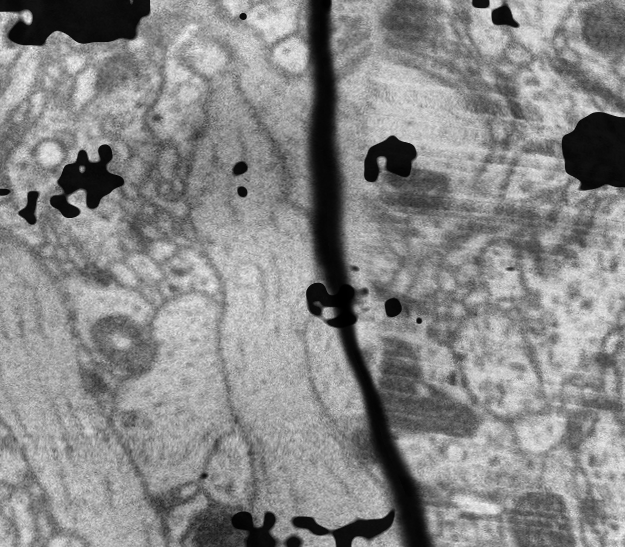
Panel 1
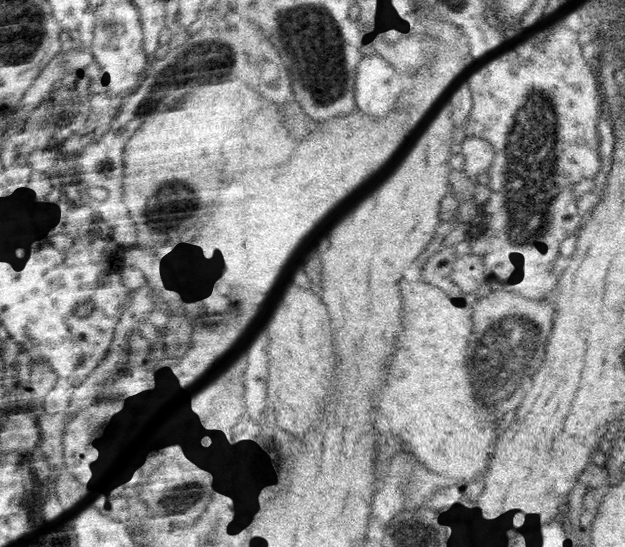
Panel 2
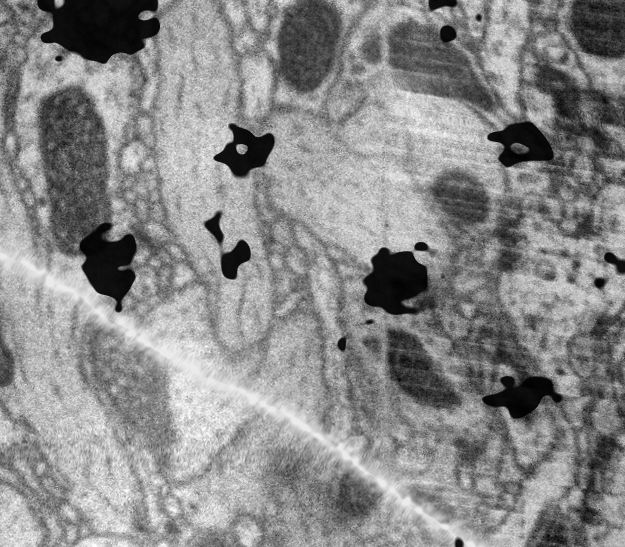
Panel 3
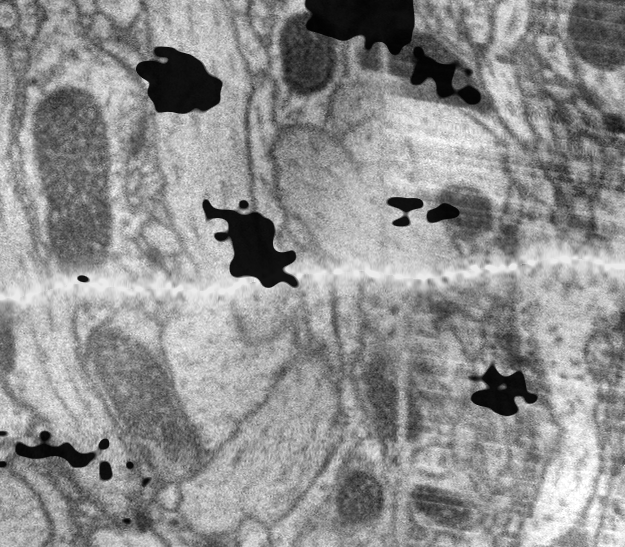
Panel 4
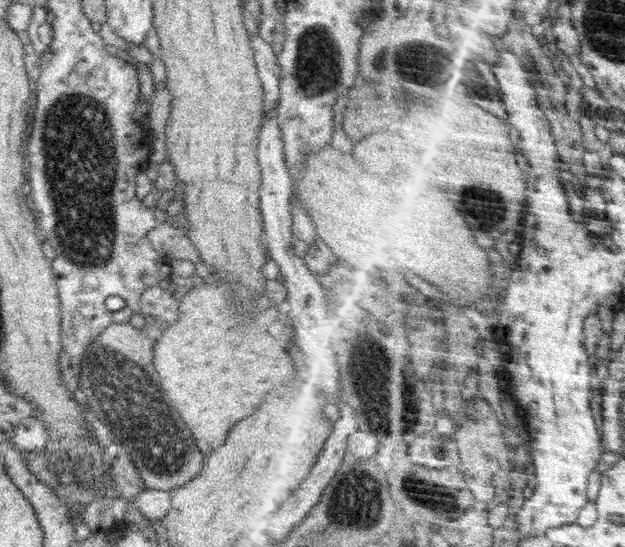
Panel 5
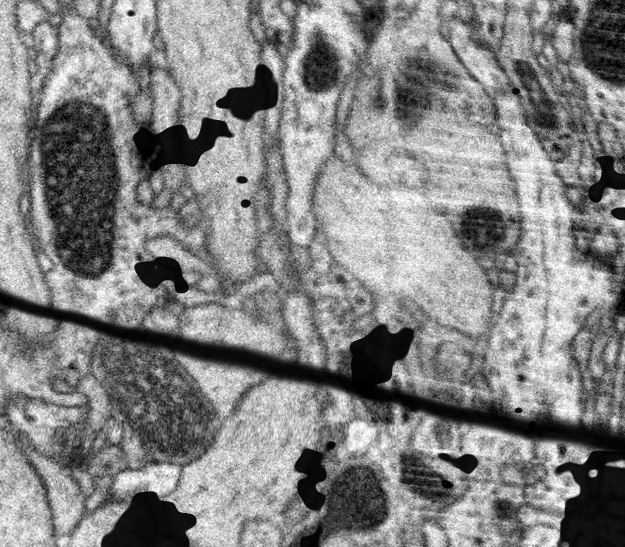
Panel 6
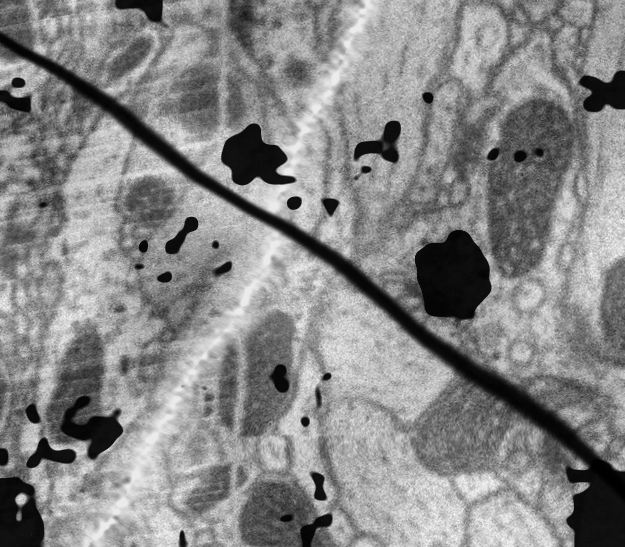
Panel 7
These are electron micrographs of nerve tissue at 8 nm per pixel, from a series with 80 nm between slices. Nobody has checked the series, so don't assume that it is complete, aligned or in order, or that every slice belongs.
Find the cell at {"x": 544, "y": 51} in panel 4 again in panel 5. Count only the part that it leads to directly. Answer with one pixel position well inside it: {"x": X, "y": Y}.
{"x": 569, "y": 39}

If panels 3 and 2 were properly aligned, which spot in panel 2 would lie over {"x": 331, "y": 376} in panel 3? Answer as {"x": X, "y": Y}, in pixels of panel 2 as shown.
{"x": 268, "y": 364}

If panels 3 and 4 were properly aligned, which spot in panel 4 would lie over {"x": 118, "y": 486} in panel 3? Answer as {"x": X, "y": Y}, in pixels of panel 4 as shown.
{"x": 119, "y": 480}

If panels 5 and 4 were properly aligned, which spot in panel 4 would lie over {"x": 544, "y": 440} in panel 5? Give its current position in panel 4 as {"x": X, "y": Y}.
{"x": 550, "y": 447}

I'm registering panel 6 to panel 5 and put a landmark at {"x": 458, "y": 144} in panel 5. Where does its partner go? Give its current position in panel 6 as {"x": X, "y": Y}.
{"x": 455, "y": 163}

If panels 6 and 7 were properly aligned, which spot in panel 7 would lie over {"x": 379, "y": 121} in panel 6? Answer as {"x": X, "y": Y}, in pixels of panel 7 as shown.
{"x": 234, "y": 121}

